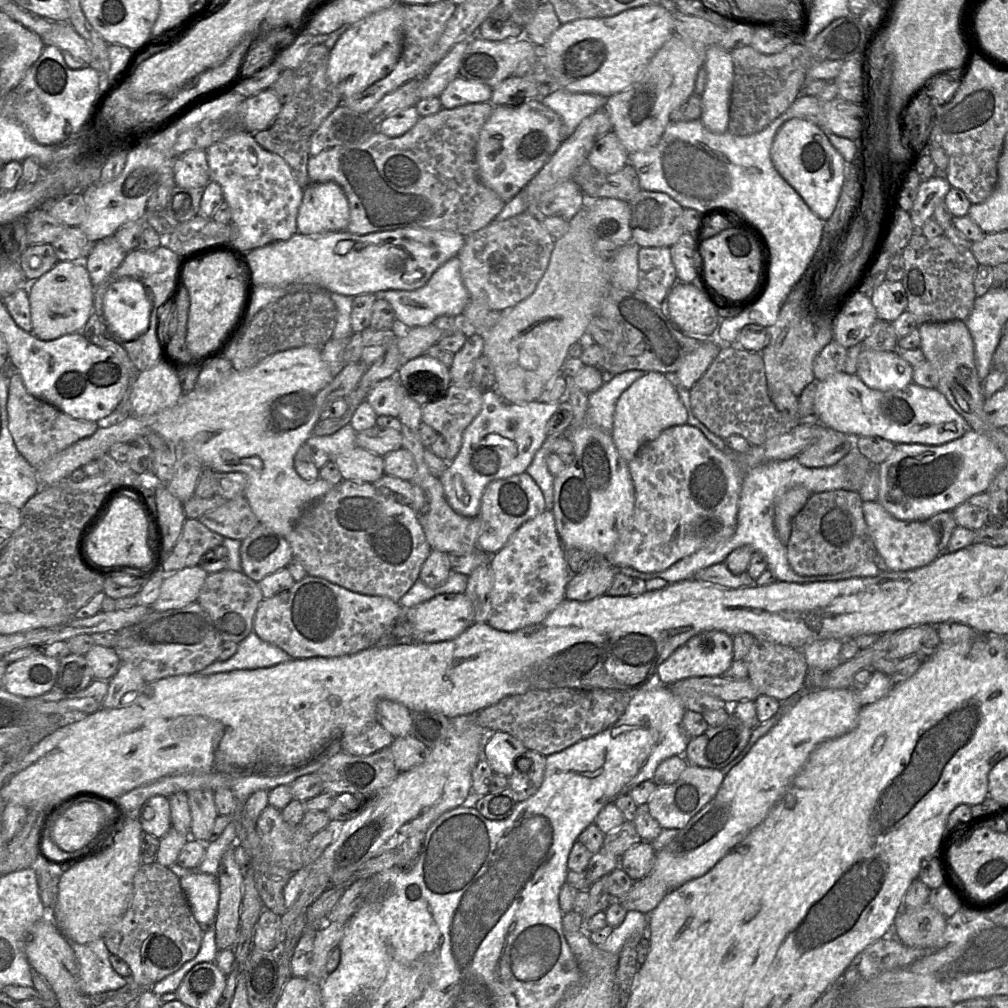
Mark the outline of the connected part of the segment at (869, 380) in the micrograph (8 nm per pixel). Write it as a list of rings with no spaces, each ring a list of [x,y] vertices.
[[[863,349],[858,356],[855,374],[869,388],[889,391],[912,383],[913,367],[895,351]]]

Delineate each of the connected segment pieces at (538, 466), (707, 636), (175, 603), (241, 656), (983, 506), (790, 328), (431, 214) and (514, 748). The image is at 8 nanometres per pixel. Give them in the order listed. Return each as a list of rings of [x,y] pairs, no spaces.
[[[547,437],[540,449],[535,453],[531,464],[526,469],[526,472],[534,479],[540,487],[546,509],[552,510],[553,506],[553,483],[554,476],[550,473],[547,467],[547,456],[553,452],[554,442],[557,437]]]
[[[707,631],[693,636],[677,648],[657,668],[660,684],[671,685],[689,677],[722,676],[733,661],[733,636],[723,631]]]
[[[200,565],[166,575],[159,596],[150,607],[153,611],[163,612],[197,601],[207,575]]]
[[[253,630],[238,644],[235,654],[225,661],[216,660],[198,673],[199,675],[211,675],[221,672],[229,672],[240,669],[255,669],[277,665],[287,662],[292,657],[281,648],[262,640]]]
[[[982,492],[958,505],[952,510],[952,514],[958,526],[977,530],[987,523],[989,505],[988,493]]]
[[[795,287],[781,307],[776,322],[768,329],[769,343],[761,355],[765,366],[769,395],[791,391],[800,396],[804,388],[815,381],[813,363],[820,351],[832,341],[832,328],[824,316],[807,316],[801,308],[801,297]]]
[[[490,102],[470,103],[419,118],[406,133],[389,137],[373,132],[367,139],[347,145],[334,146],[310,156],[310,183],[334,182],[344,191],[350,218],[346,230],[353,234],[369,234],[404,227],[429,230],[449,230],[467,236],[492,222],[506,202],[479,179],[475,150],[480,131],[490,117]]]
[[[504,731],[489,732],[483,743],[482,756],[493,772],[509,777],[514,771],[515,761],[526,751],[524,744]]]

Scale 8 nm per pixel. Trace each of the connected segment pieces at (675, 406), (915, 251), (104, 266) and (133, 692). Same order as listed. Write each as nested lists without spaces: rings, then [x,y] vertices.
[[[648,372],[619,397],[610,433],[620,456],[629,463],[644,444],[656,439],[663,430],[685,423],[687,411],[673,385],[664,374]]]
[[[916,232],[902,250],[901,256],[904,262],[901,282],[907,295],[906,311],[913,314],[918,324],[966,321],[977,298],[974,277],[979,264],[971,250],[955,246],[945,235],[927,239]]]
[[[108,237],[93,244],[91,251],[84,261],[72,261],[81,262],[88,271],[90,280],[94,286],[100,284],[105,280],[116,268],[120,266],[126,257],[128,252],[126,252],[120,244],[114,239],[114,237]]]
[[[122,662],[116,674],[109,679],[109,688],[102,707],[123,707],[142,693],[148,683],[139,670],[130,663]]]

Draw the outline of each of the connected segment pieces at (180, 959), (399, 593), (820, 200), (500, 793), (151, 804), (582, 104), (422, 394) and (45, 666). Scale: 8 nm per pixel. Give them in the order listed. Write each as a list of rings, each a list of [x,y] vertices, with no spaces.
[[[156,861],[141,864],[133,880],[133,893],[126,911],[103,936],[111,954],[122,958],[131,970],[130,978],[143,987],[178,970],[195,957],[203,939],[204,927],[195,919],[180,877]]]
[[[342,480],[322,498],[310,504],[296,522],[287,541],[307,574],[357,593],[384,596],[395,602],[399,602],[419,578],[421,567],[431,552],[412,506],[381,494],[372,483],[352,480]]]
[[[791,118],[777,131],[771,161],[779,175],[799,194],[821,220],[828,220],[838,201],[844,181],[845,160],[832,146],[824,129],[803,119]]]
[[[507,785],[479,796],[475,806],[486,818],[502,820],[512,814],[517,803],[515,792]]]
[[[155,795],[149,798],[138,818],[144,832],[161,839],[172,827],[169,797]]]
[[[556,88],[541,102],[561,119],[563,140],[577,129],[579,124],[597,110],[604,108],[608,98],[593,93],[573,93]]]
[[[428,355],[402,362],[396,377],[420,406],[442,398],[451,384],[450,368]]]
[[[37,653],[7,664],[3,688],[22,697],[36,697],[49,692],[55,682],[59,660]]]

